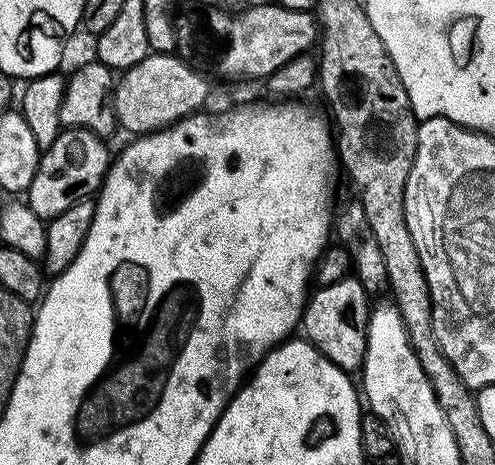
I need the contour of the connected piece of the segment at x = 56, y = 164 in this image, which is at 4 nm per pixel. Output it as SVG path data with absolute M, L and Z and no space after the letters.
M69 127L60 131L57 141L49 145L39 156L37 173L25 192L25 201L29 209L39 219L50 221L69 205L77 205L77 201L90 199L98 192L107 177L107 169L113 162L112 152L107 152L107 147L102 138L87 131L84 127Z

